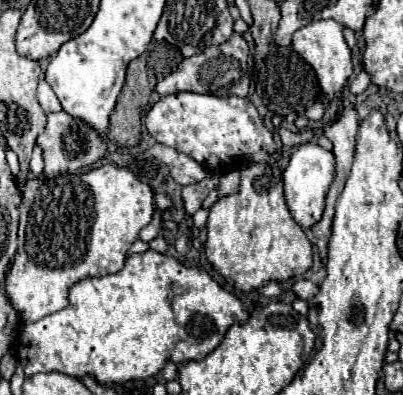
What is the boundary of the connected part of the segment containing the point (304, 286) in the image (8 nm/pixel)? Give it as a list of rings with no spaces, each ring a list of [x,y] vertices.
[[[297,280],[291,290],[297,294],[297,298],[301,300],[311,300],[311,296],[315,296],[315,292],[319,292],[319,288],[311,282],[311,280]]]

